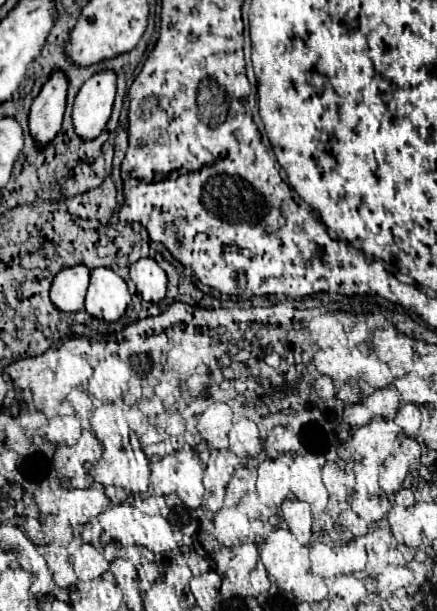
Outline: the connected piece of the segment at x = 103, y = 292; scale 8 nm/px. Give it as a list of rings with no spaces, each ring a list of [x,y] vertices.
[[[96,268],[86,292],[86,312],[98,320],[114,322],[124,316],[130,304],[126,282],[110,268]]]

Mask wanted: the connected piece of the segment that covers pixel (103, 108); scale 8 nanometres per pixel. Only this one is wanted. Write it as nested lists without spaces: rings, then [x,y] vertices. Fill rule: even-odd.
[[[98,72],[84,82],[74,98],[72,124],[82,140],[94,140],[106,128],[116,96],[116,74]]]

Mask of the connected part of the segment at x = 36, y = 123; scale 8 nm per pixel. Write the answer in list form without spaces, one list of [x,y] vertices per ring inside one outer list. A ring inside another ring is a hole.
[[[54,72],[52,78],[44,84],[42,92],[36,96],[28,116],[28,128],[32,140],[36,140],[36,148],[44,148],[44,144],[50,144],[60,132],[66,106],[66,88],[68,82],[64,74]]]

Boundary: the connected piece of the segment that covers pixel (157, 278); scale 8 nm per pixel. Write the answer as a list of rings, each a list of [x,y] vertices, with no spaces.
[[[140,258],[130,266],[130,278],[146,302],[160,302],[166,296],[166,274],[152,258]]]

